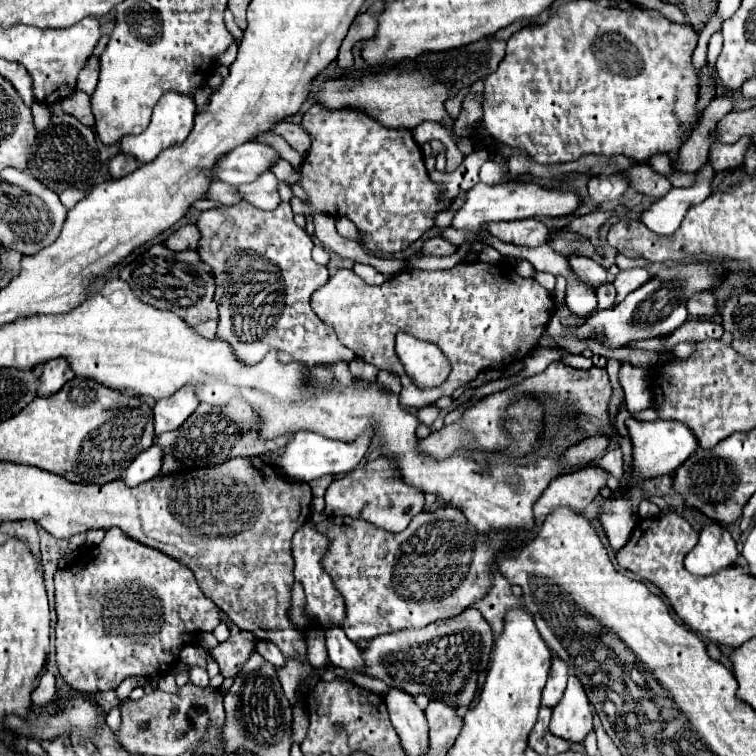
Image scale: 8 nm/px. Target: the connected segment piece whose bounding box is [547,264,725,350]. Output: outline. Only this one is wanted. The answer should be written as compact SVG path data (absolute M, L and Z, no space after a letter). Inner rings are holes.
M687 264L687 266L675 266L669 270L661 270L647 284L631 292L621 304L607 308L607 310L597 310L593 316L589 316L579 326L563 324L557 316L553 316L547 324L547 334L553 340L565 338L565 336L579 338L579 340L595 338L599 344L603 344L609 350L623 348L627 344L647 340L647 338L667 336L687 322L687 310L685 310L687 298L693 292L711 290L715 284L719 284L719 278L723 276L723 272L725 272L723 266L709 266L709 264ZM601 334L605 338L601 338Z

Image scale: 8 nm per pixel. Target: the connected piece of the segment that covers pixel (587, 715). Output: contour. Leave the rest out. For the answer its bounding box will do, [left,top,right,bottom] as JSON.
[551,676,593,742]

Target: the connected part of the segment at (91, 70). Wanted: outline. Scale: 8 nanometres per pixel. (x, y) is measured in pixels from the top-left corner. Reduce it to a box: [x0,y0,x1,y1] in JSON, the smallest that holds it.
[77,56,99,94]

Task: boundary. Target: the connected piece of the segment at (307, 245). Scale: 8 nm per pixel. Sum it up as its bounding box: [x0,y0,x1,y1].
[197,202,355,364]

